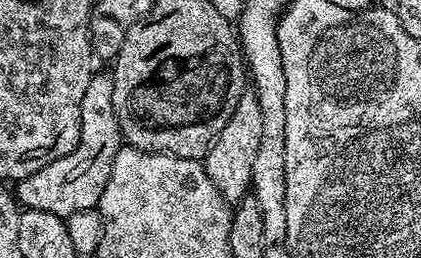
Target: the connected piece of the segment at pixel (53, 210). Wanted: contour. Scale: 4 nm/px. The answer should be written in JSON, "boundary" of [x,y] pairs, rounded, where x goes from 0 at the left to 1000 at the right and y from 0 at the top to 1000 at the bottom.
{"boundary":[[[226,283],[209,314],[209,345],[200,345],[200,376],[190,391],[190,547],[181,578],[105,640],[105,655],[40,698],[38,767],[64,822],[154,841],[200,810],[230,806],[247,717],[257,717],[257,686],[266,671],[266,624],[295,566],[276,422],[266,407],[268,326],[268,287]]]}

